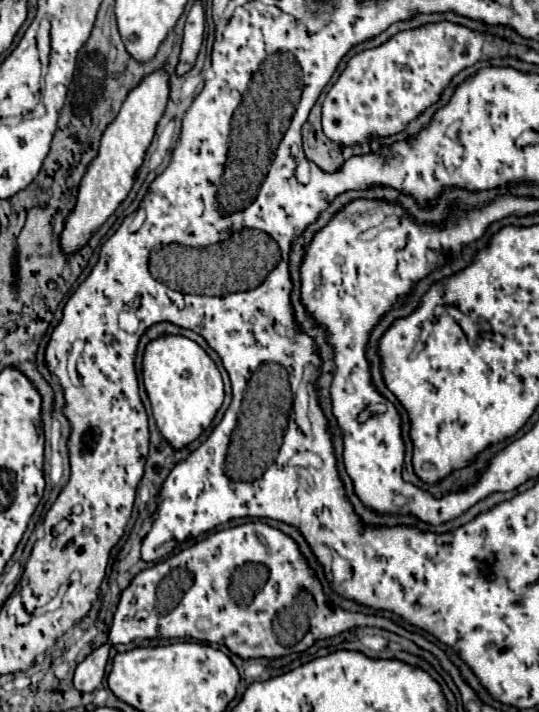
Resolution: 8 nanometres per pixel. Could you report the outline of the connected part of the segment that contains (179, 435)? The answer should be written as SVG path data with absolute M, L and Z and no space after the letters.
M164 334L148 342L142 356L142 380L152 404L156 426L174 448L182 448L196 440L210 426L224 400L222 376L216 364L186 336Z

